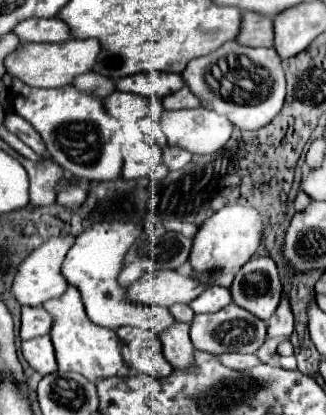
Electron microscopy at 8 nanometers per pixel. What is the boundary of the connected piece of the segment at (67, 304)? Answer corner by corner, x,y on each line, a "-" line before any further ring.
69,285
67,293
63,297
59,297
57,301
47,301
43,307
55,319
55,325
51,329
51,339
55,345
59,371
81,373
91,383
97,383
99,379
107,379
107,377
139,375
135,369
131,369
129,347
117,337
115,331
99,327
93,321
89,321
89,317
85,315
85,309
81,305
81,293
77,293
77,289
73,289
73,285

